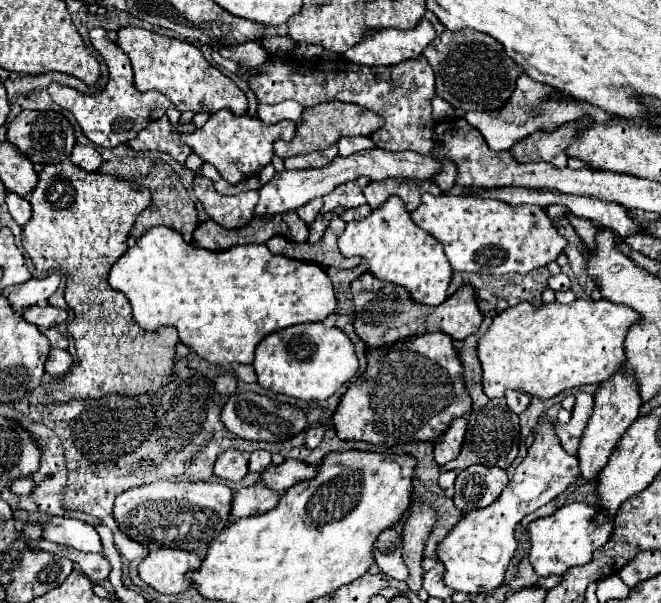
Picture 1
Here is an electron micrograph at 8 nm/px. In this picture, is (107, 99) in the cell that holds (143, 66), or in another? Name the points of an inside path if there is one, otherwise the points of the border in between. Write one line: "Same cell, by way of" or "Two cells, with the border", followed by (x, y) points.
Two cells, with the border (115, 42), (130, 57), (130, 62), (133, 68), (135, 87), (140, 92), (160, 92), (160, 94), (167, 96), (171, 100), (171, 103)

